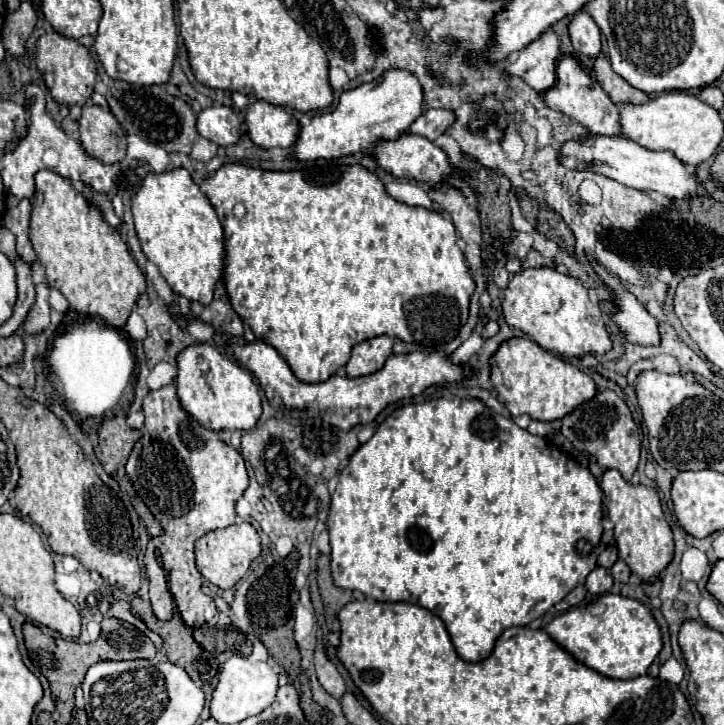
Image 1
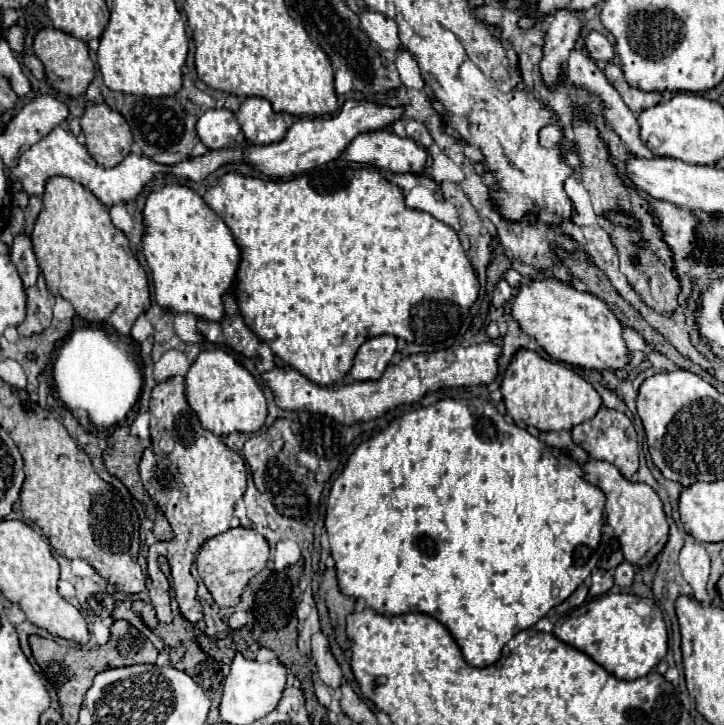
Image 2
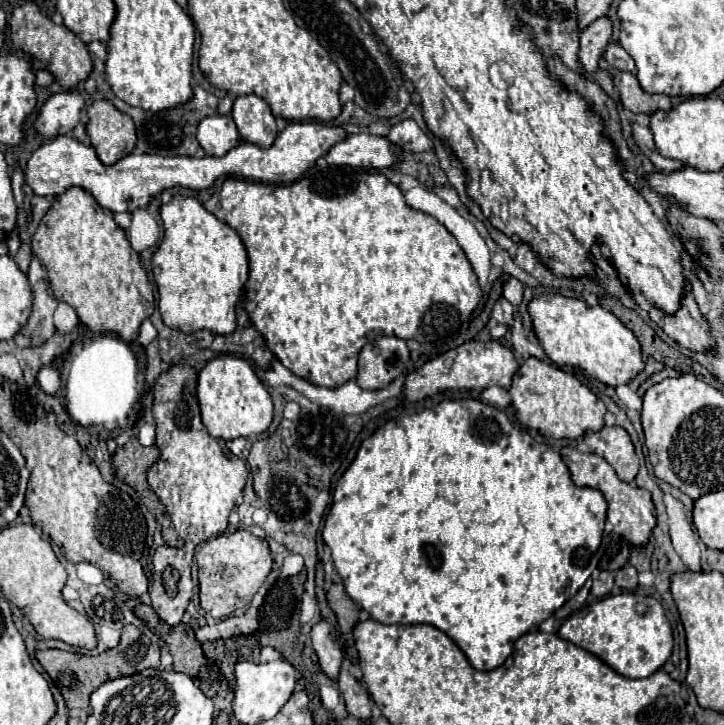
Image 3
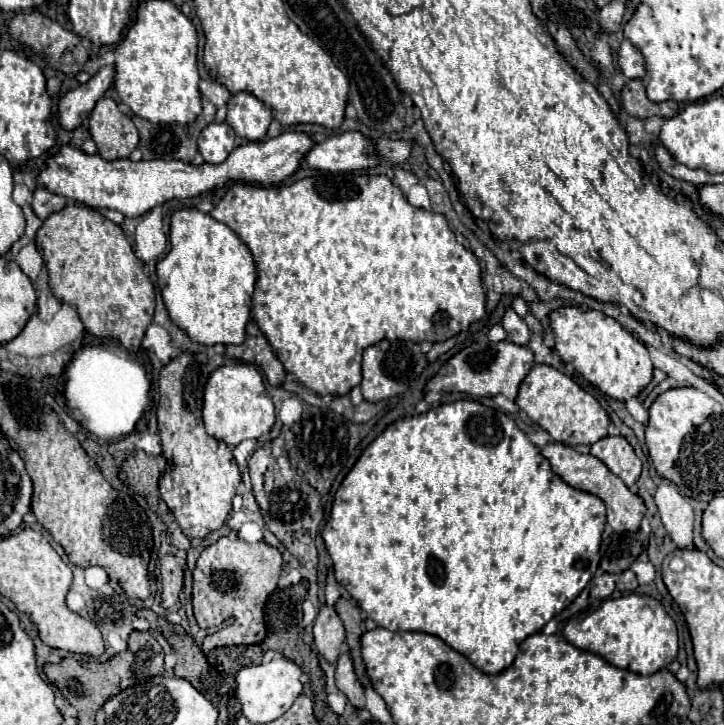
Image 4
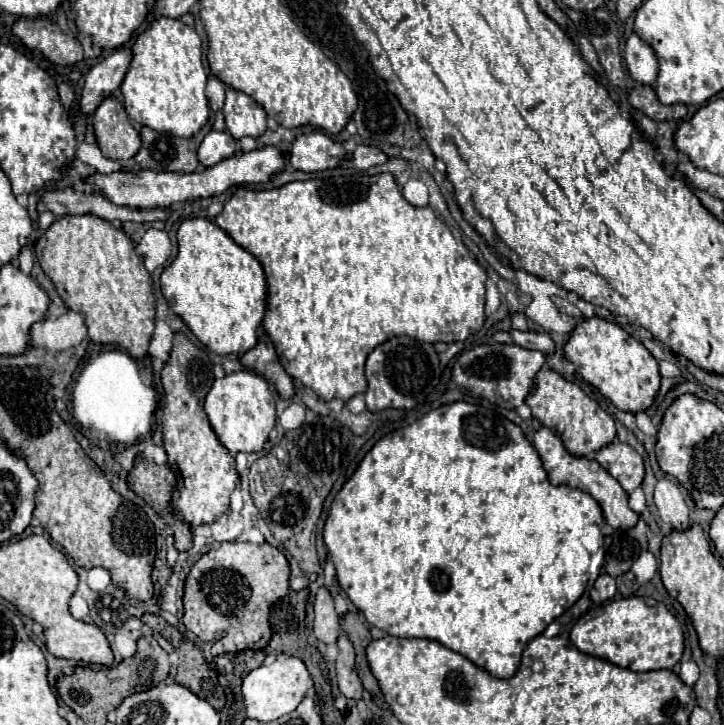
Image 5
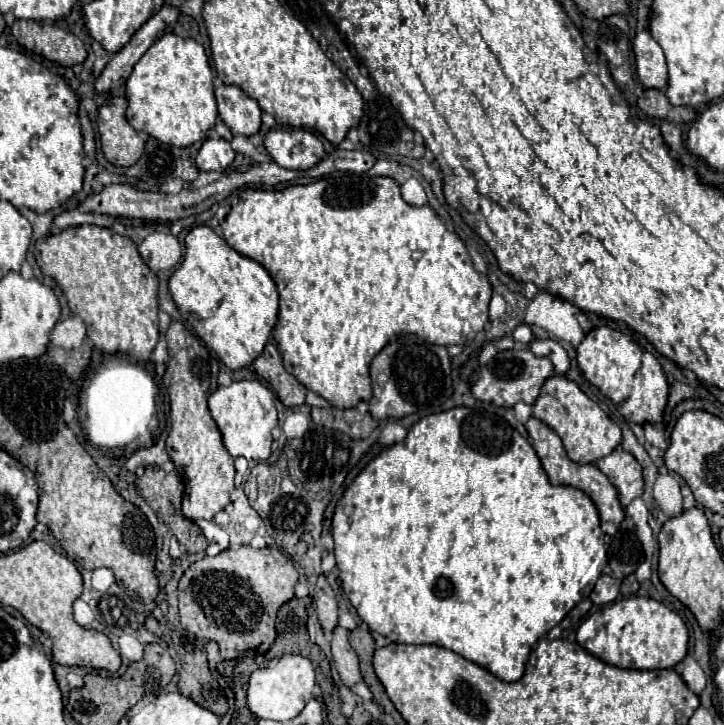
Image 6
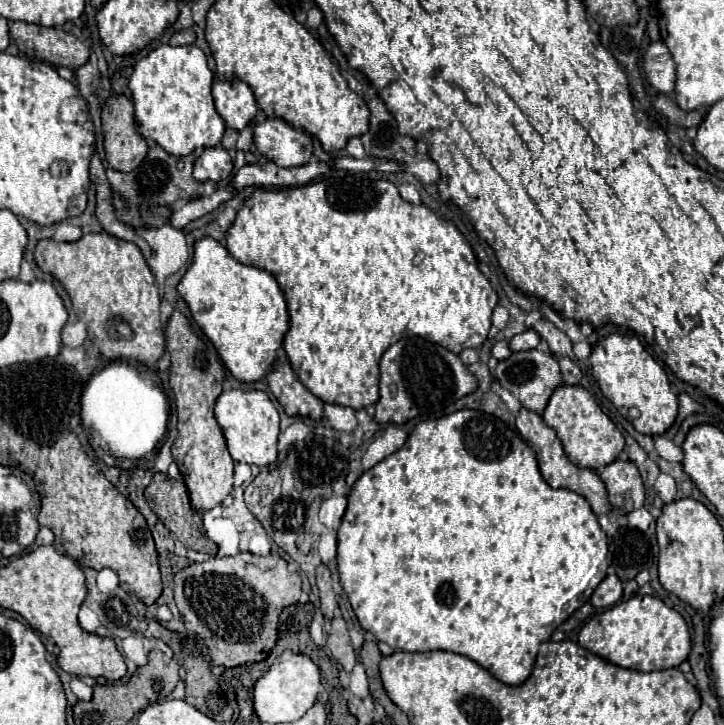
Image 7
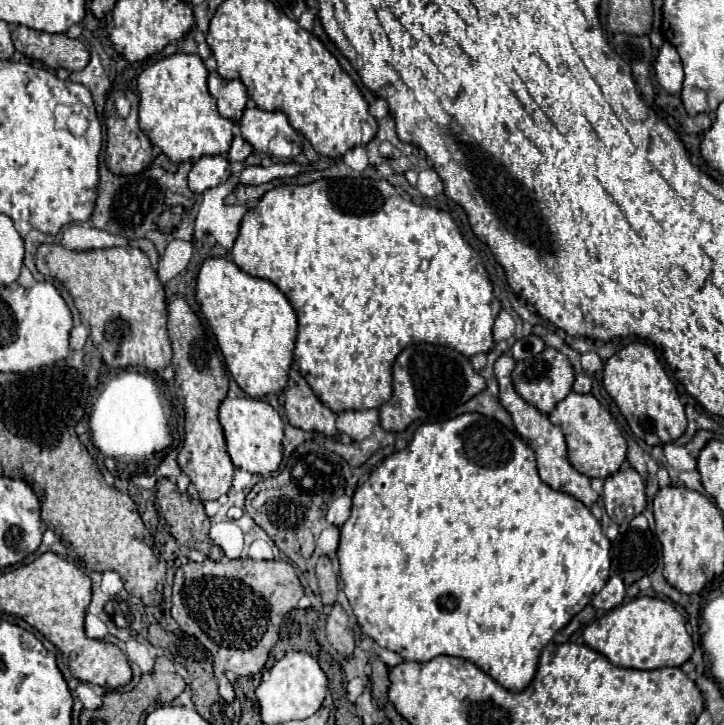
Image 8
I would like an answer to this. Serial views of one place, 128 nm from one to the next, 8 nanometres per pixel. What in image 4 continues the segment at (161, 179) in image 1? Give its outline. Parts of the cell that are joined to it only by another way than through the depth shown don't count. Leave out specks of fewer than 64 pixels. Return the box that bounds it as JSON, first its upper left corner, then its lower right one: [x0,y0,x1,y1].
[156,208,256,346]

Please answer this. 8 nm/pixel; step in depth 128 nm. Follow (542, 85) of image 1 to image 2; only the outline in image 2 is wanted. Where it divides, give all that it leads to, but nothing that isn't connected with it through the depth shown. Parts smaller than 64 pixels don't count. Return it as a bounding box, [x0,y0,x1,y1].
[540,8,584,84]

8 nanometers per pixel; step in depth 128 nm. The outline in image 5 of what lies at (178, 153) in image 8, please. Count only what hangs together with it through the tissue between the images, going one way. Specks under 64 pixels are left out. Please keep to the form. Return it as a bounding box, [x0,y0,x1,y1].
[120,18,210,138]

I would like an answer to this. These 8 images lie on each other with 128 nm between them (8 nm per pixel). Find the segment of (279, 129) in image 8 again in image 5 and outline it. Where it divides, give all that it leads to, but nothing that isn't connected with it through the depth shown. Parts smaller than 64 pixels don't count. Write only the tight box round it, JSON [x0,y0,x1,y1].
[288,132,346,172]

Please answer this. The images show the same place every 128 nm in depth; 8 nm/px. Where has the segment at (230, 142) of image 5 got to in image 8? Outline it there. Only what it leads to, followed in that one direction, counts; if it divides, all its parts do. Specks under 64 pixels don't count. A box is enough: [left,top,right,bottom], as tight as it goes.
[188,156,230,194]

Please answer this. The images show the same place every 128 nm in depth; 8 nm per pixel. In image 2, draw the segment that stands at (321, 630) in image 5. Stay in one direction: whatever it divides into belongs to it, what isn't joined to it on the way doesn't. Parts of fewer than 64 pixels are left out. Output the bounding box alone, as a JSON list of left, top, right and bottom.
[312,632,342,690]

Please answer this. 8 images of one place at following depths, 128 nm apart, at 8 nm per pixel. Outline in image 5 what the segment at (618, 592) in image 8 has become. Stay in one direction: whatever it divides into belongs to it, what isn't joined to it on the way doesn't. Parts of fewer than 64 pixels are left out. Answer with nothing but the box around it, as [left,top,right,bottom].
[590,574,616,604]

